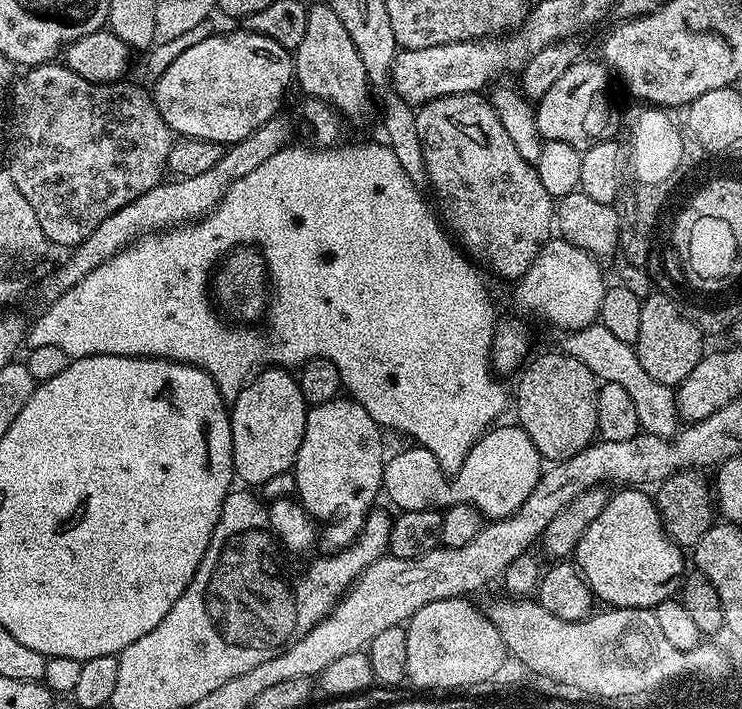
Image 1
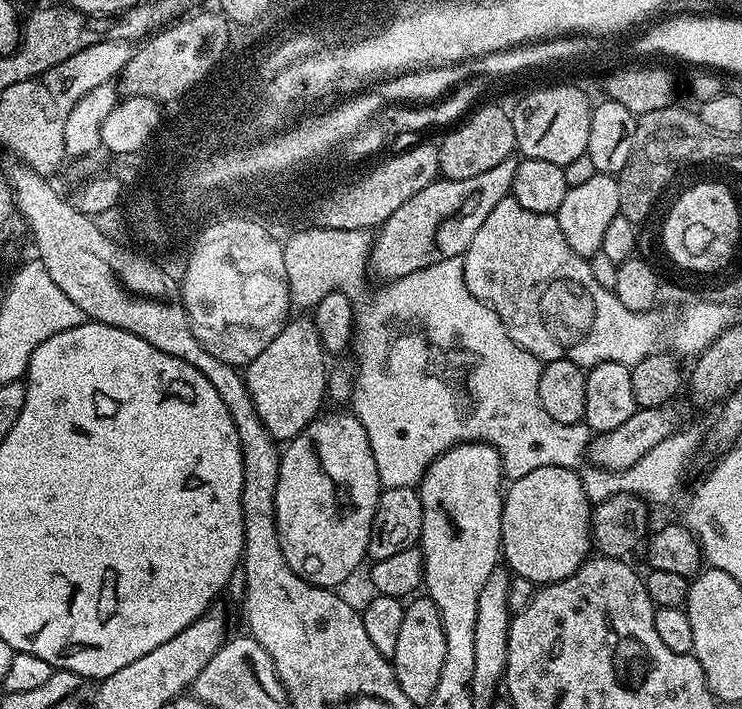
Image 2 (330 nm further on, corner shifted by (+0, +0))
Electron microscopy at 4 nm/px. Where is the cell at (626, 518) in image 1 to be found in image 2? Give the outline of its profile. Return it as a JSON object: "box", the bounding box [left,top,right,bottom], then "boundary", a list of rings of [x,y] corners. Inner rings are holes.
{"box":[500,466,594,586],"boundary":[[[542,466],[511,481],[504,494],[500,539],[502,560],[509,564],[511,575],[528,578],[535,586],[570,578],[589,559],[594,548],[593,507],[581,473],[574,468]]]}

